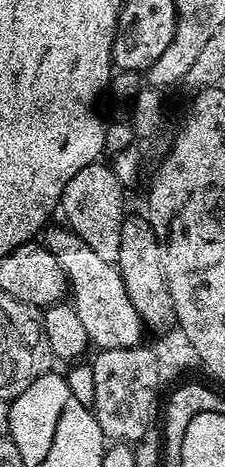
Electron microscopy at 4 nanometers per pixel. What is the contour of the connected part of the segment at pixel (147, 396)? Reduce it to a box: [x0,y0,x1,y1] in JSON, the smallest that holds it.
[91,345,163,444]

